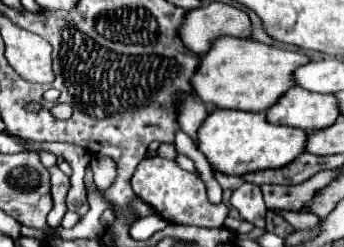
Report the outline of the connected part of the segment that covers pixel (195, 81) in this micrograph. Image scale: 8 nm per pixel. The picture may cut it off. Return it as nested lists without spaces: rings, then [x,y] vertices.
[[[221,37],[213,41],[209,53],[201,55],[195,75],[191,77],[193,93],[205,105],[215,109],[237,109],[237,111],[267,111],[277,97],[281,97],[289,87],[293,87],[293,69],[305,65],[307,55],[297,51],[277,49],[265,43],[237,37]]]

